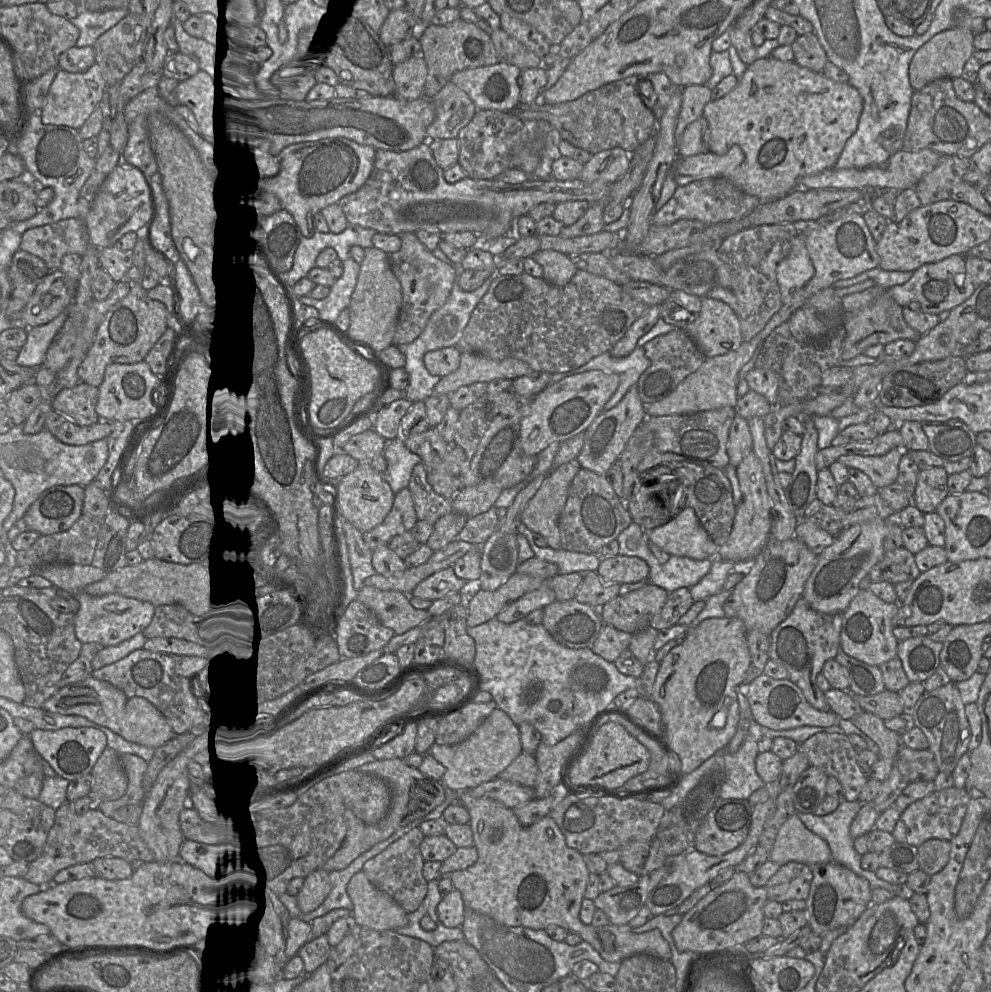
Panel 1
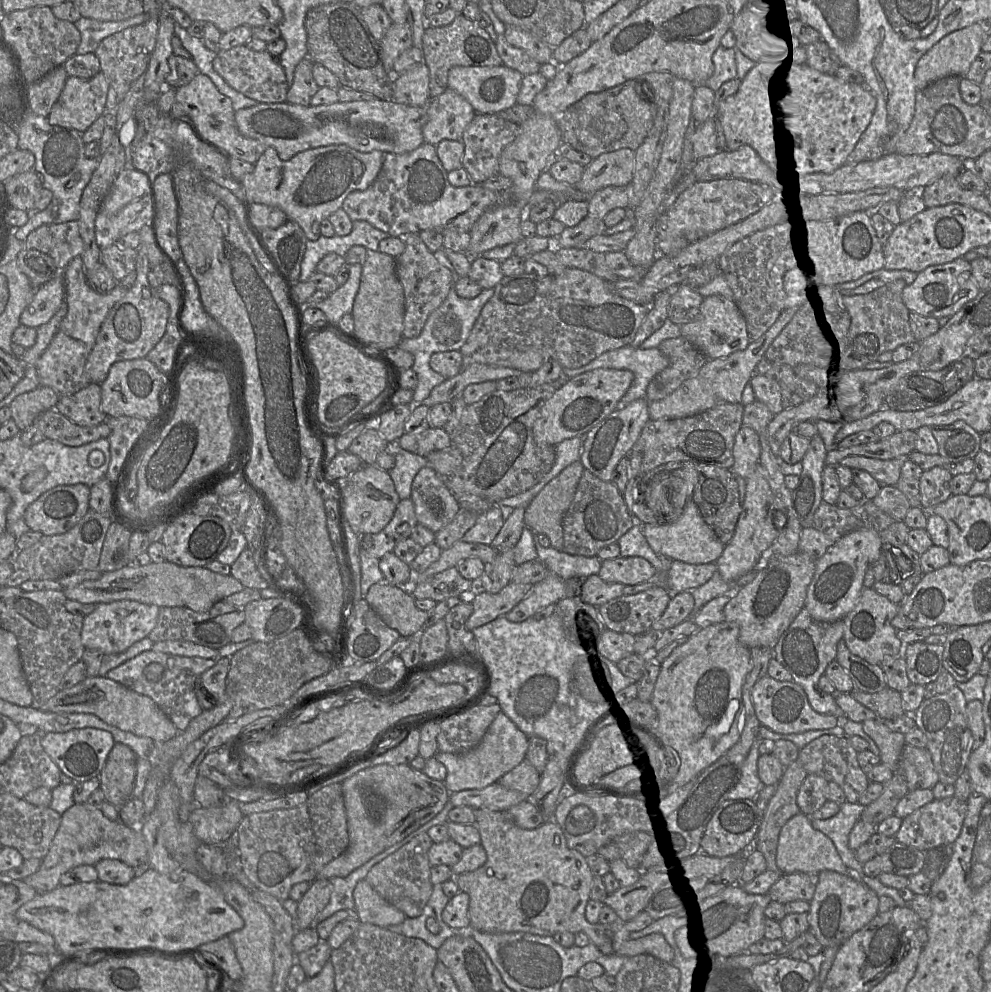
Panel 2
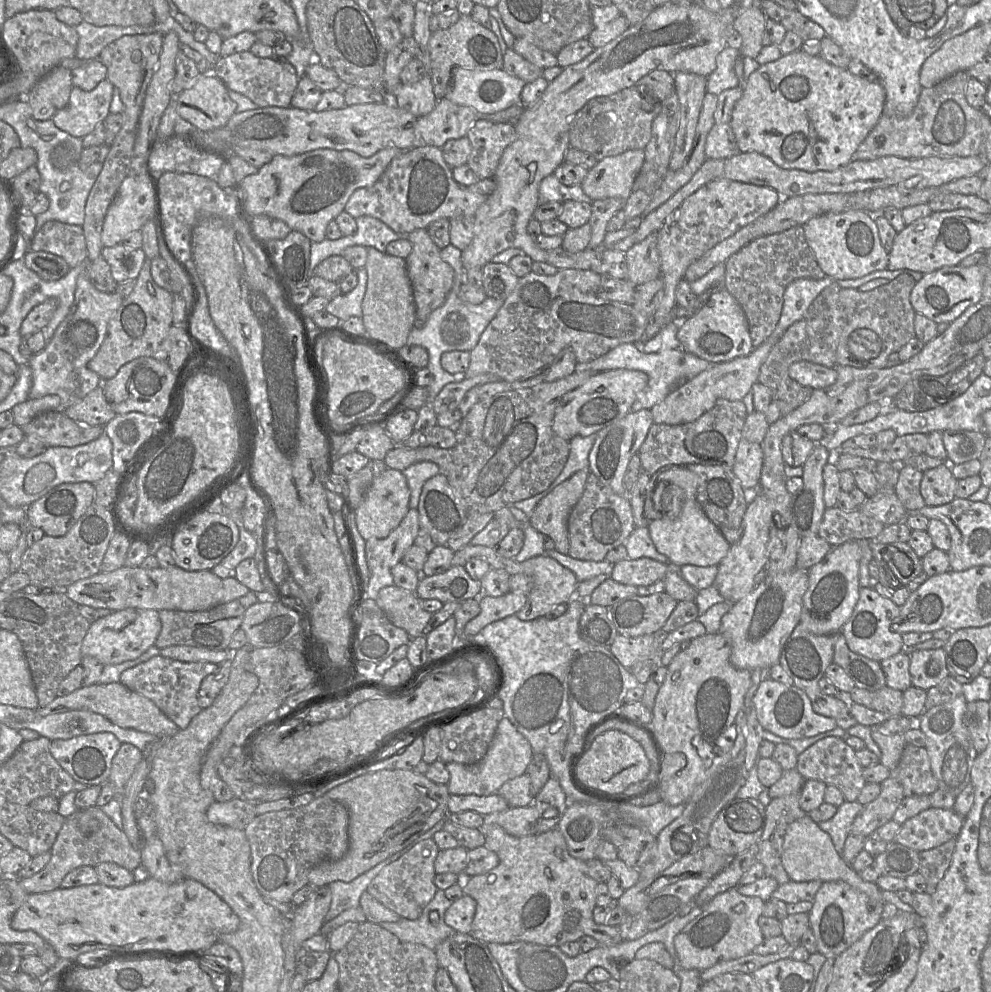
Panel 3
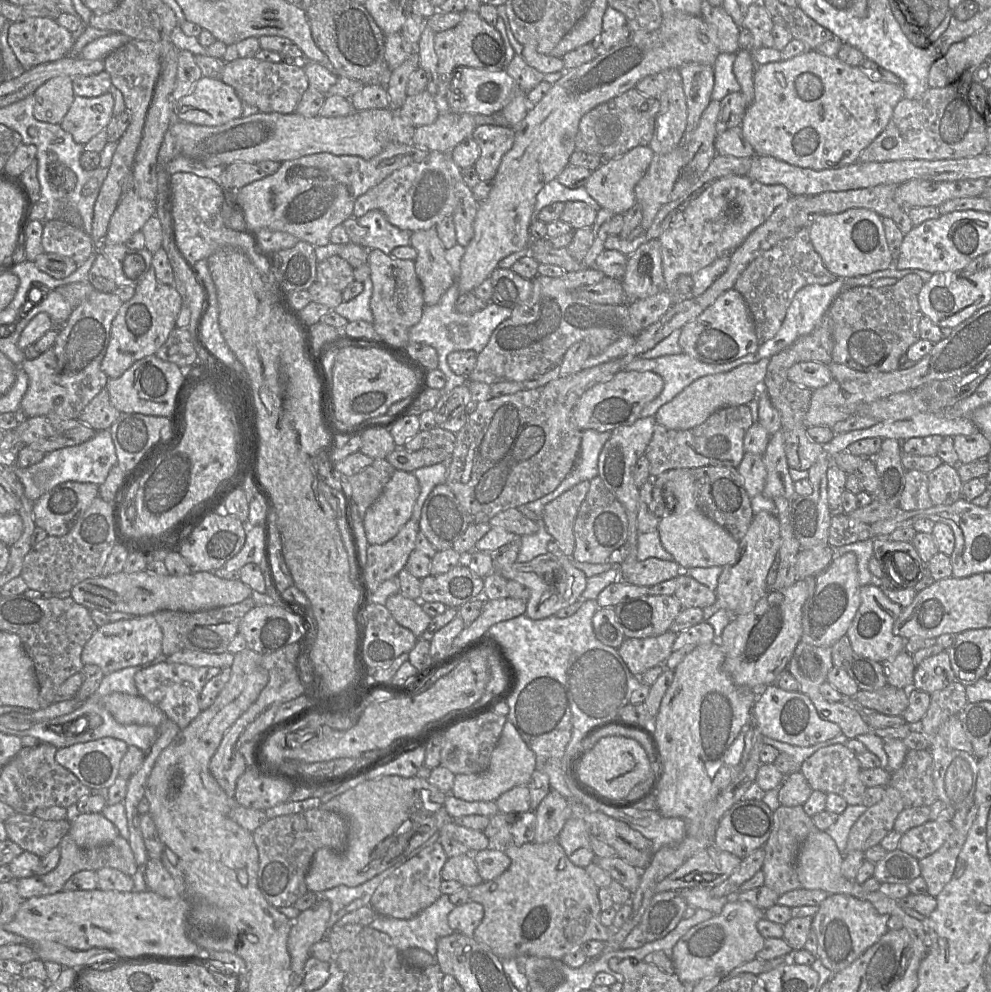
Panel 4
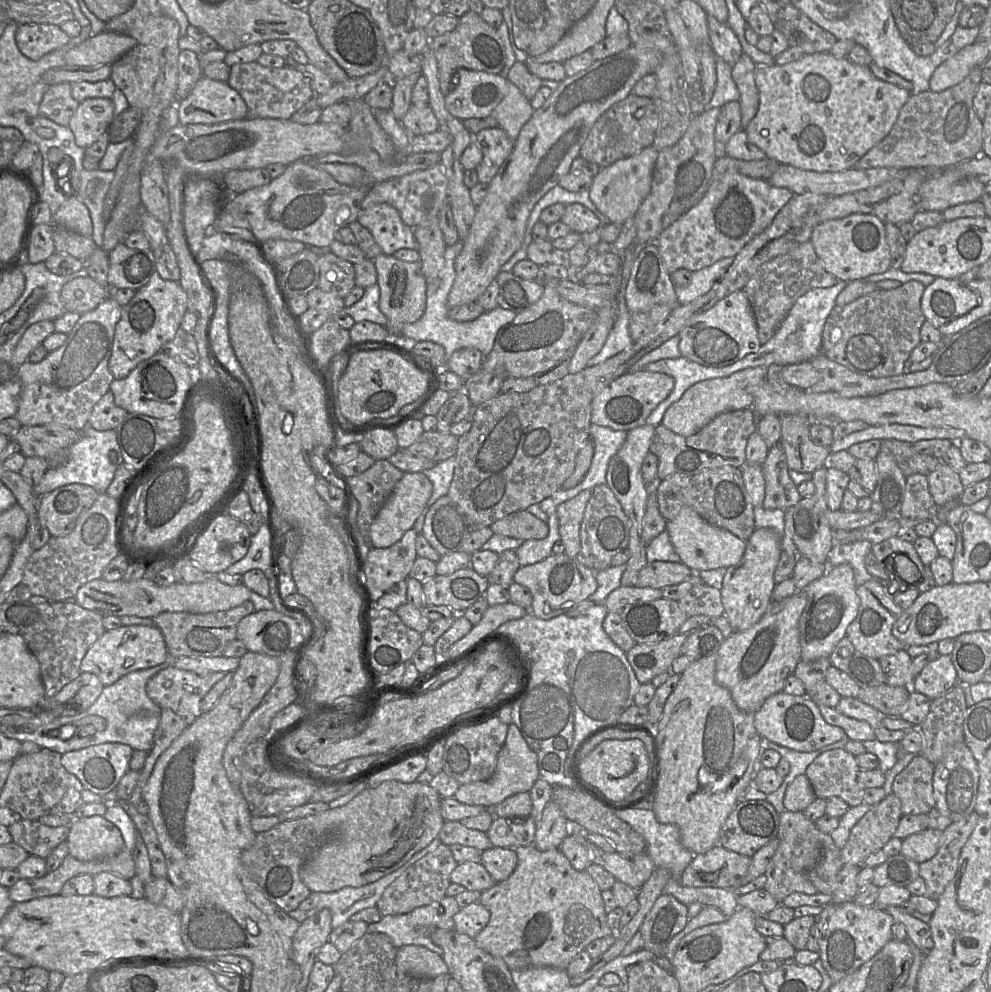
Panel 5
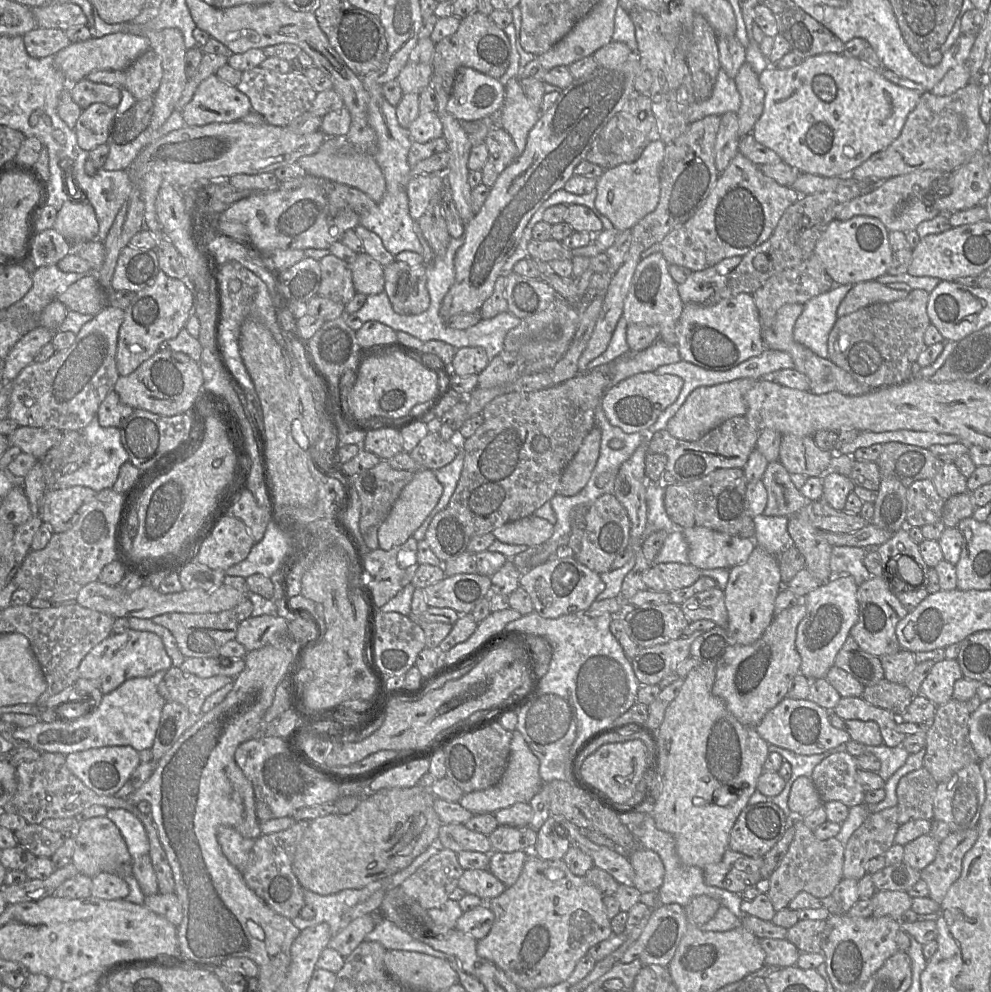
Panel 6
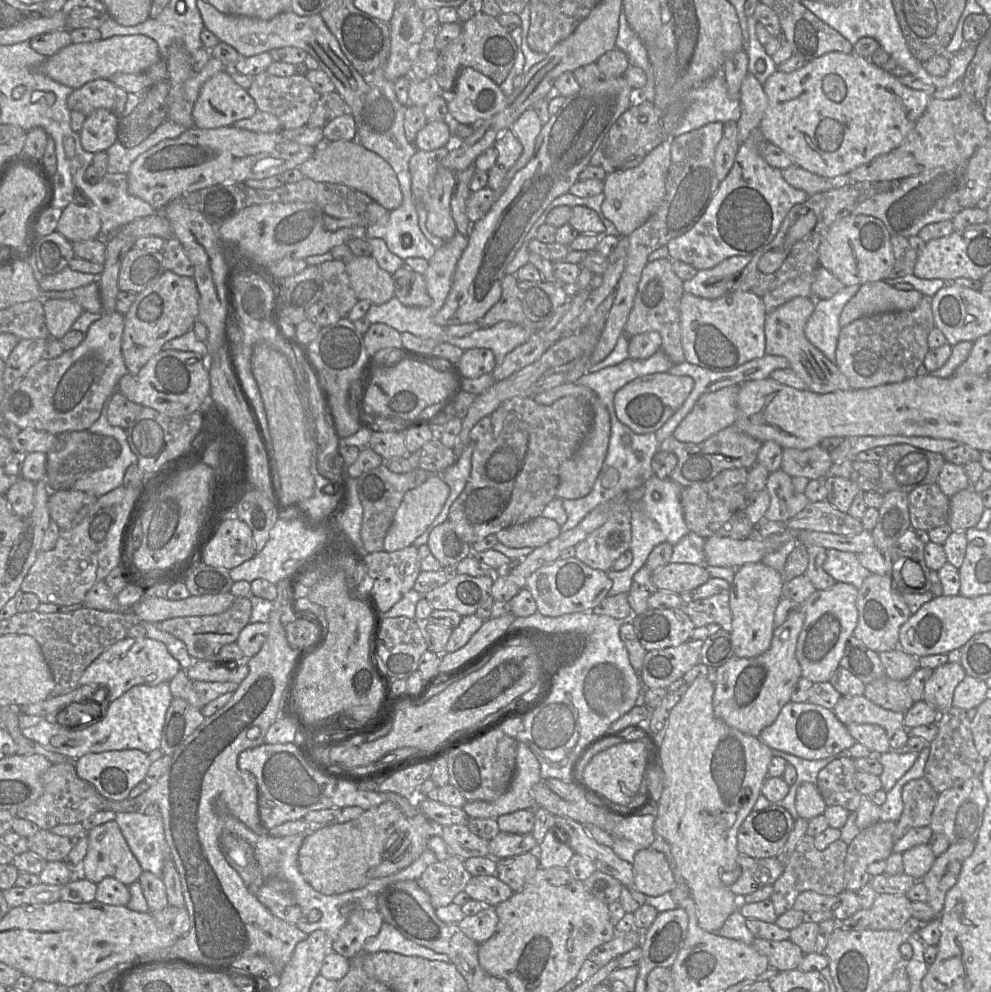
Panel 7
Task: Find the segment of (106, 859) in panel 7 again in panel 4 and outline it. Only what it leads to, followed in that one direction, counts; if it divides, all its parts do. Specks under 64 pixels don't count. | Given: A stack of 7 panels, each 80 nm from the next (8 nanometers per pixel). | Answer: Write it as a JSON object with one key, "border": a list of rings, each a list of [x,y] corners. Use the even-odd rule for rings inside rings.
{"border":[[[101,812],[79,813],[70,822],[68,834],[82,848],[94,848],[108,844],[120,835],[114,824]]]}

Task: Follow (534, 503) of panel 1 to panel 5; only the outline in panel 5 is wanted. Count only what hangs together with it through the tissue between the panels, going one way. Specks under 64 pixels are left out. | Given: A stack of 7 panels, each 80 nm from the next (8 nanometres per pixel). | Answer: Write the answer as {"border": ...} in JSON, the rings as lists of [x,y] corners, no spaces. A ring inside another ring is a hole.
{"border":[[[584,490],[557,506],[560,541],[565,547],[564,554],[570,558],[575,558],[580,550],[580,526],[590,496],[591,490]]]}

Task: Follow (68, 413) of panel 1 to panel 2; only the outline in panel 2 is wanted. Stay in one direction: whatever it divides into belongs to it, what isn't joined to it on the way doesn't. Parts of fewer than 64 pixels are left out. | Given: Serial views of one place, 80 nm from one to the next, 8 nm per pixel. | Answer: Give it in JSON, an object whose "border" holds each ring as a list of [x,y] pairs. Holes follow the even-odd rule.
{"border":[[[90,383],[74,394],[61,396],[55,410],[83,427],[96,426],[107,418],[101,410],[101,386],[96,383]]]}

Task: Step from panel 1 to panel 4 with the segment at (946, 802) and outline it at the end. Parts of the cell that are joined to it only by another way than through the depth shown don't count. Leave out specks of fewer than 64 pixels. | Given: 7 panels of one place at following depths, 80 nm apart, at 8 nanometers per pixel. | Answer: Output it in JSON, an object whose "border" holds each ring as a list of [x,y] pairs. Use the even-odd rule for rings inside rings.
{"border":[[[929,820],[902,834],[899,849],[921,860],[937,851],[952,833],[951,822]]]}

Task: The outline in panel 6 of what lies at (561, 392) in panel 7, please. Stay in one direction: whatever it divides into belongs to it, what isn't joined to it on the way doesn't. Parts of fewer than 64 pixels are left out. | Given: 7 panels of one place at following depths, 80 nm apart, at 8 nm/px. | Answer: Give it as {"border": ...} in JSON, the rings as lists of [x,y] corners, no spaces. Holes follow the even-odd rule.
{"border":[[[594,426],[565,468],[559,483],[558,494],[574,496],[586,486],[599,457],[600,443],[601,430]]]}

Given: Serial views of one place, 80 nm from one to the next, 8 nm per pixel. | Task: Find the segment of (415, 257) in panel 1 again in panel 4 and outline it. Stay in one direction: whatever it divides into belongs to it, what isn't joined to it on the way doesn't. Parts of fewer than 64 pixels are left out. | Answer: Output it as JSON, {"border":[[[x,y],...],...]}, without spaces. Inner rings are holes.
{"border":[[[435,227],[411,232],[410,246],[417,252],[414,264],[424,304],[435,305],[453,284],[453,271],[445,259],[446,249]]]}

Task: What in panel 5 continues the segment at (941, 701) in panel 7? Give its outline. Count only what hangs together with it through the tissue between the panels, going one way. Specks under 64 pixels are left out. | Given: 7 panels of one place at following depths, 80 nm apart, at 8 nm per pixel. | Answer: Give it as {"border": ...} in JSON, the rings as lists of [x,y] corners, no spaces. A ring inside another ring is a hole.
{"border":[[[940,655],[922,669],[910,688],[934,700],[946,694],[957,683],[958,676],[951,656]]]}

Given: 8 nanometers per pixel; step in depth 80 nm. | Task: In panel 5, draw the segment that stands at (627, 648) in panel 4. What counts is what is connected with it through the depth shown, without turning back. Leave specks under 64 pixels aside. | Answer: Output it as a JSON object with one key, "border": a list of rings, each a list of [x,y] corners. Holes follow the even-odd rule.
{"border":[[[676,633],[675,635],[654,644],[635,644],[626,652],[637,680],[649,683],[658,674],[670,669],[675,658],[681,655],[681,647],[692,634]]]}

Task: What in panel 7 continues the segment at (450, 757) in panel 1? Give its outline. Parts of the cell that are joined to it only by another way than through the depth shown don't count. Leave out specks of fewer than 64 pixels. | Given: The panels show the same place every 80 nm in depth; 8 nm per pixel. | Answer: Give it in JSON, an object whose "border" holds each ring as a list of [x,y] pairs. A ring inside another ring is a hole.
{"border":[[[519,741],[517,745],[516,768],[508,790],[494,801],[467,801],[463,806],[469,818],[494,818],[521,809],[534,808],[534,786],[541,780],[540,763],[529,746]]]}

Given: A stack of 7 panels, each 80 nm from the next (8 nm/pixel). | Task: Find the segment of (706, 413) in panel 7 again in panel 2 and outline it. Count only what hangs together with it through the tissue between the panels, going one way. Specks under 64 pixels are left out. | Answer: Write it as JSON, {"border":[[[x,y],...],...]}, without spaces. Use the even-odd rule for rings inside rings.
{"border":[[[784,309],[773,325],[756,341],[741,351],[726,357],[707,359],[699,372],[684,381],[676,390],[663,399],[649,402],[649,417],[653,420],[675,419],[693,416],[719,403],[741,403],[743,389],[755,373],[759,361],[773,340],[793,318],[795,310]]]}

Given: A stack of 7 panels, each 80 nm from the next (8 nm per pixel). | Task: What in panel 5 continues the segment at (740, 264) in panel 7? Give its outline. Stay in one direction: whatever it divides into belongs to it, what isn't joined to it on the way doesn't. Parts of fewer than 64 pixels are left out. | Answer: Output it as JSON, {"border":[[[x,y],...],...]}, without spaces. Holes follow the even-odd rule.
{"border":[[[726,257],[714,264],[691,272],[691,281],[687,286],[675,286],[680,304],[689,303],[706,294],[713,285],[727,272],[734,257]]]}

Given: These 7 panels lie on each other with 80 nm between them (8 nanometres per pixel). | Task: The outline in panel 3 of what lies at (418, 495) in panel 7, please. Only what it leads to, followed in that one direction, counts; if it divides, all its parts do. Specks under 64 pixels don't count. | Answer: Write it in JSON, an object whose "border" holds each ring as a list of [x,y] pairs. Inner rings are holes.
{"border":[[[387,468],[378,475],[361,504],[355,509],[356,527],[364,540],[386,538],[403,520],[409,510],[410,491],[406,477],[399,470]]]}

